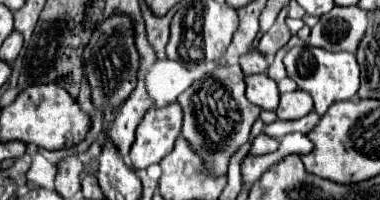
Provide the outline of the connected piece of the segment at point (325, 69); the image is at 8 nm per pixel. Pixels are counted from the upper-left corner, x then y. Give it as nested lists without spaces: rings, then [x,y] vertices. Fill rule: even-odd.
[[[294,46],[284,56],[288,76],[298,84],[300,90],[314,98],[314,110],[324,116],[326,110],[338,100],[350,100],[360,88],[360,68],[356,56],[350,52],[328,52],[314,46]]]

